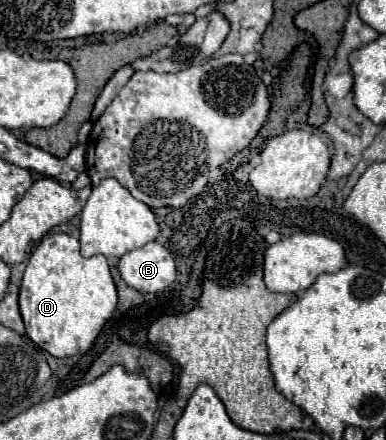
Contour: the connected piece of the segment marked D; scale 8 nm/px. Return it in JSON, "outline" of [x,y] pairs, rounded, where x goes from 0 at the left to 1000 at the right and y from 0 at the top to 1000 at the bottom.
{"outline":[[[132,530],[117,534],[91,570],[80,575],[54,652],[49,652],[49,707],[70,748],[70,761],[91,784],[132,802],[137,811],[184,811],[210,798],[231,798],[267,739],[288,725],[303,693],[303,661],[288,634],[282,598],[267,580],[241,580],[231,589],[210,584],[205,548],[174,530]]]}

